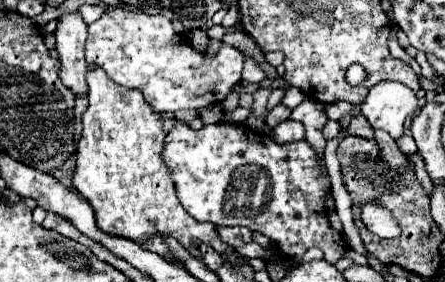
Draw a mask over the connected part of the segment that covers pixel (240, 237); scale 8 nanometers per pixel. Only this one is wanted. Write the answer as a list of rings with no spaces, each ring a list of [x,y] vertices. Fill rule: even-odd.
[[[217,227],[217,233],[221,241],[233,249],[241,249],[245,243],[253,241],[253,233],[247,227]]]

